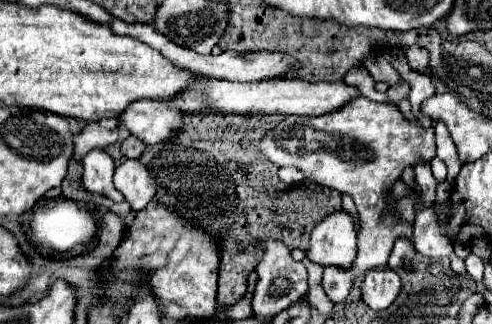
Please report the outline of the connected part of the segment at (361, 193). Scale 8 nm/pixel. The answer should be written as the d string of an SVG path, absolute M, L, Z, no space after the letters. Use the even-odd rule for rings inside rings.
M358 96L356 100L348 102L344 108L330 112L330 114L286 116L284 122L280 122L274 130L270 130L262 138L262 154L278 166L300 168L306 174L306 178L316 184L322 184L322 186L328 186L328 188L334 188L342 194L352 196L352 200L360 212L360 218L362 218L362 228L358 234L358 256L356 256L350 270L324 268L324 280L322 280L326 296L332 302L342 302L348 296L348 292L352 288L352 280L356 276L362 276L362 274L366 274L366 270L388 264L388 256L392 252L396 238L406 236L412 240L414 226L408 226L398 220L396 208L392 208L392 202L388 196L390 196L394 182L400 178L400 174L406 166L416 166L420 162L432 162L432 158L436 156L436 138L434 138L432 126L422 128L418 122L404 118L402 112L398 110L398 106L380 104L380 102L372 102L364 96Z

